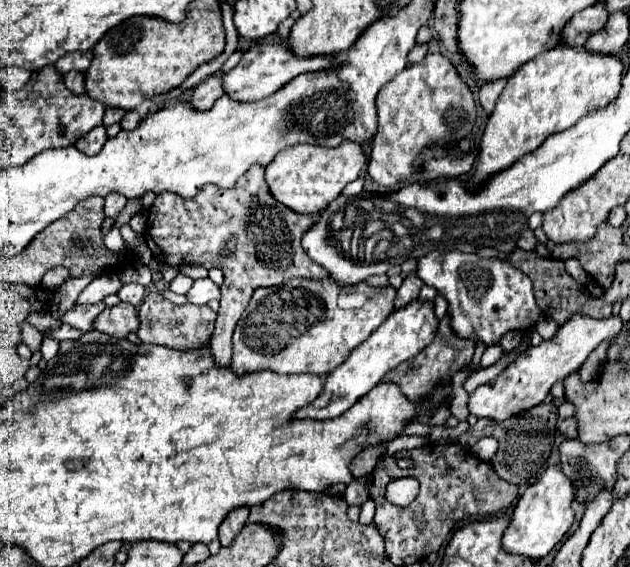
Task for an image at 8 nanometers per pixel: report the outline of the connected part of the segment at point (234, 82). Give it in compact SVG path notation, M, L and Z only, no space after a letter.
M257 42L249 50L243 52L241 62L227 74L223 74L223 90L229 98L237 102L257 102L261 98L267 98L269 94L275 94L291 82L295 76L313 72L313 70L323 70L329 66L333 56L313 56L313 58L297 58L291 50L285 48L285 44L265 44Z

